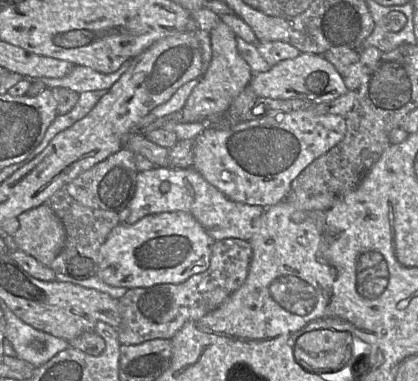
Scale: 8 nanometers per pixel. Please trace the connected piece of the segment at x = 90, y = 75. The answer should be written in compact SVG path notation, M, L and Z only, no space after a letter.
M131 60L125 61L117 71L103 74L86 66L74 65L72 70L61 78L35 77L24 78L41 82L47 88L63 87L80 94L87 91L109 90L120 76L129 68Z

